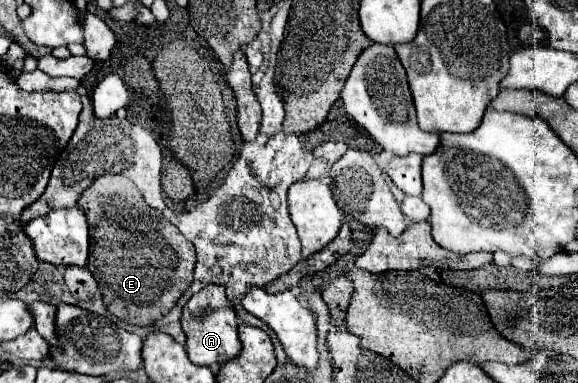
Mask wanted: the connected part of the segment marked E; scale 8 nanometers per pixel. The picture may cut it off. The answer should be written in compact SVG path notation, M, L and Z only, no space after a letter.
M105 173L97 177L91 187L83 191L79 197L79 207L85 211L89 221L89 261L87 269L99 283L103 293L103 303L111 315L131 325L151 325L155 319L167 315L183 291L193 283L193 267L195 267L195 247L181 237L179 229L175 229L167 219L159 215L157 209L145 205L139 191L131 185L131 181L123 175Z

